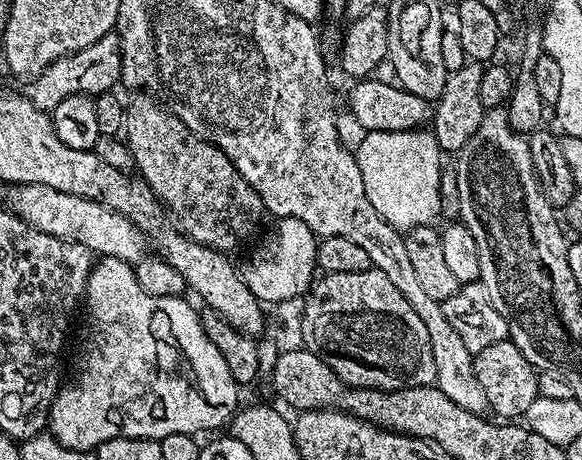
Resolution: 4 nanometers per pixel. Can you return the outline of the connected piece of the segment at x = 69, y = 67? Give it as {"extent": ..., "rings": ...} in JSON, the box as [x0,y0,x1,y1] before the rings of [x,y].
{"extent":[28,33,122,113],"rings":[[[111,33],[100,37],[92,45],[88,45],[79,51],[73,51],[70,55],[60,57],[48,65],[39,75],[33,76],[34,83],[28,90],[28,98],[36,104],[40,110],[47,113],[53,112],[64,97],[73,95],[103,95],[105,91],[114,91],[119,86],[122,77],[122,50],[120,49],[120,37],[117,33]]]}

